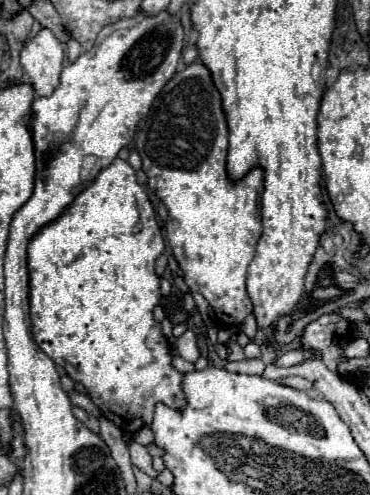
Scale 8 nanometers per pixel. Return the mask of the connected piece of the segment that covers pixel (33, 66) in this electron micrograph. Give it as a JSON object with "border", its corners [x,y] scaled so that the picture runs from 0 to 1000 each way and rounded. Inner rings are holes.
{"border":[[[111,59],[57,99],[57,131],[105,196],[132,196],[159,176],[170,119],[170,95],[132,59]]]}

